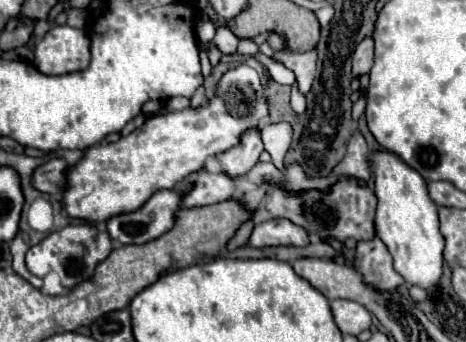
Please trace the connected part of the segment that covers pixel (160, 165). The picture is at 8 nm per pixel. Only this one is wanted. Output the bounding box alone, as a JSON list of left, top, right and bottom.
[64,64,270,223]

